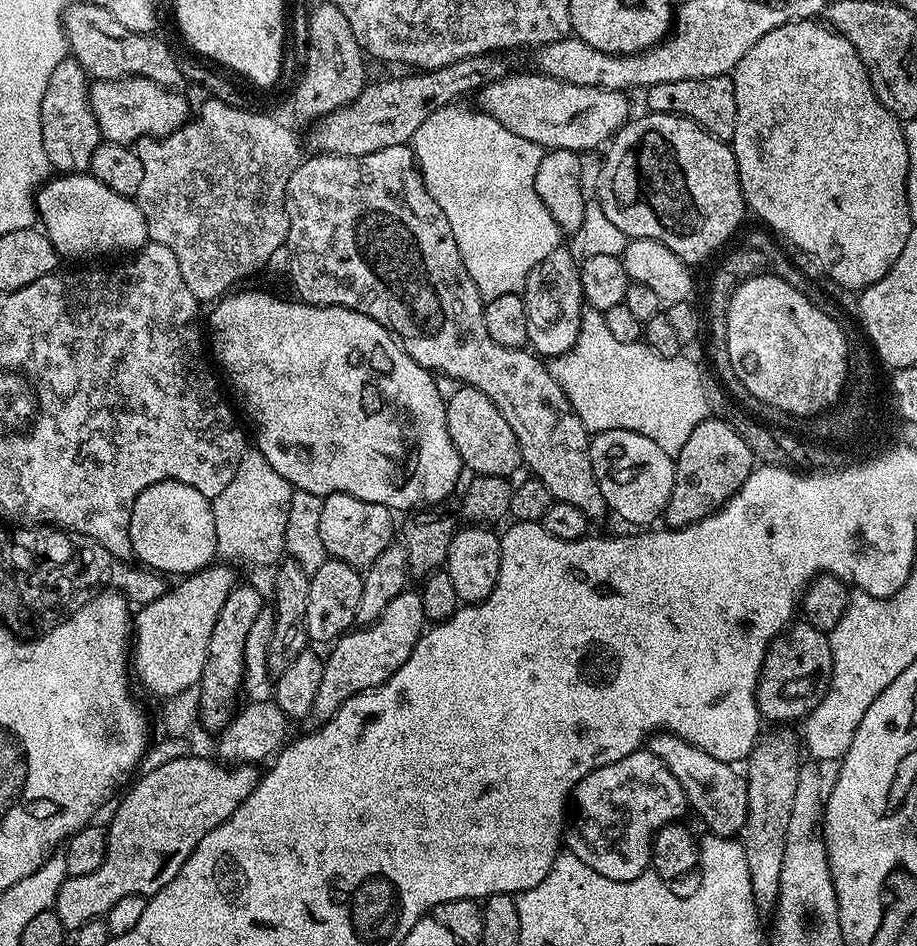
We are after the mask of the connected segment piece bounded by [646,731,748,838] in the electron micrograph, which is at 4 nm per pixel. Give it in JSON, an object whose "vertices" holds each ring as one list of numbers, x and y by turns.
{"vertices":[[662,731,649,736,646,748,662,758,666,770,670,770,674,778,678,778,678,786,682,786,686,794,689,809,693,813,696,811,704,819,711,835,736,838,743,833,748,817,748,786,745,777,741,773,739,776,729,761,706,754,706,750,686,742,673,732]]}

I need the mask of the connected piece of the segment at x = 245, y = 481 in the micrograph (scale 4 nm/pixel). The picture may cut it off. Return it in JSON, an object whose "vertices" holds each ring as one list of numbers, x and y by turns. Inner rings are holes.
{"vertices":[[254,446,245,447,243,454,240,455,240,461,237,462,236,465,234,465,234,467,231,469,230,475,232,475,232,477,230,477,229,480,225,482,224,489,222,489,221,492,217,494,217,496,214,496,214,499,212,500,212,513,214,514,214,534,216,535,216,556,224,562,233,562,232,560,237,560,237,562,240,564,273,563,272,565,275,565,277,561,279,561,281,557,285,555,286,552,284,538,286,536,287,515,290,514,292,494,294,491,293,486,289,480,282,478,282,474,278,474,278,470,274,470,274,466,270,466,270,462,266,462,266,458]]}

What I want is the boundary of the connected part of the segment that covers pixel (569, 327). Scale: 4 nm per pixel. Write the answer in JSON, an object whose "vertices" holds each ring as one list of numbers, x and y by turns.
{"vertices":[[566,246,555,248,531,268,521,292,526,304,527,334,531,349,541,357,560,356,572,348,581,328,584,299,578,260]]}

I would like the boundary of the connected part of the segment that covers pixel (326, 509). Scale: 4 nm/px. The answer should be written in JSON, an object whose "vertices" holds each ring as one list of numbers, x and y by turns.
{"vertices":[[341,492,323,497,321,504,319,533,331,559,341,560,351,568,363,570,370,567,374,558,378,558,378,554,382,554,382,550,386,550,388,545,393,543,393,513,386,506,378,506,374,502,362,502,362,498,354,498,350,494]]}

